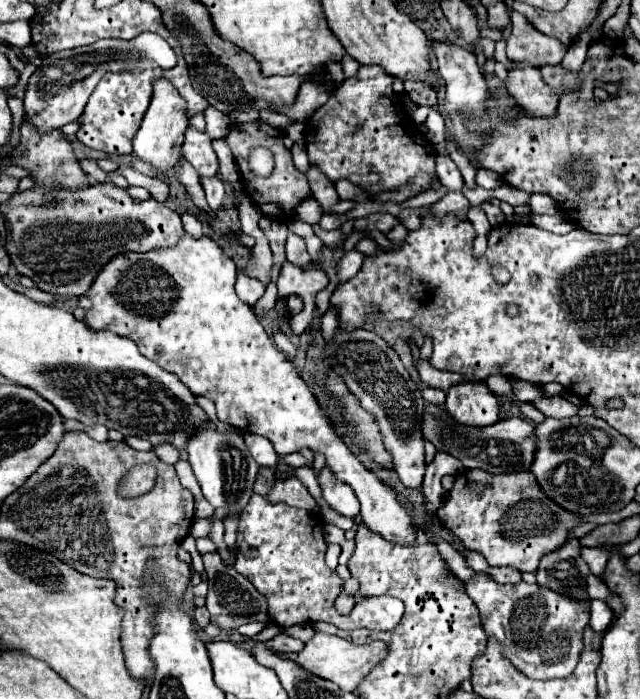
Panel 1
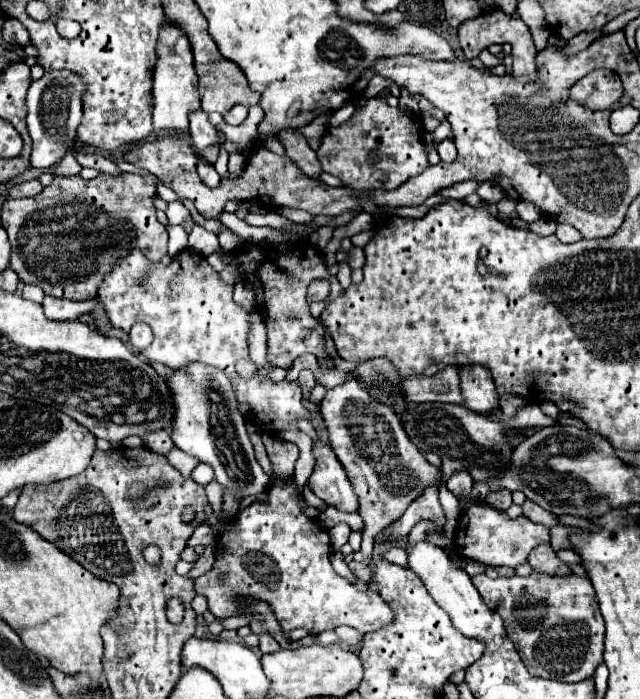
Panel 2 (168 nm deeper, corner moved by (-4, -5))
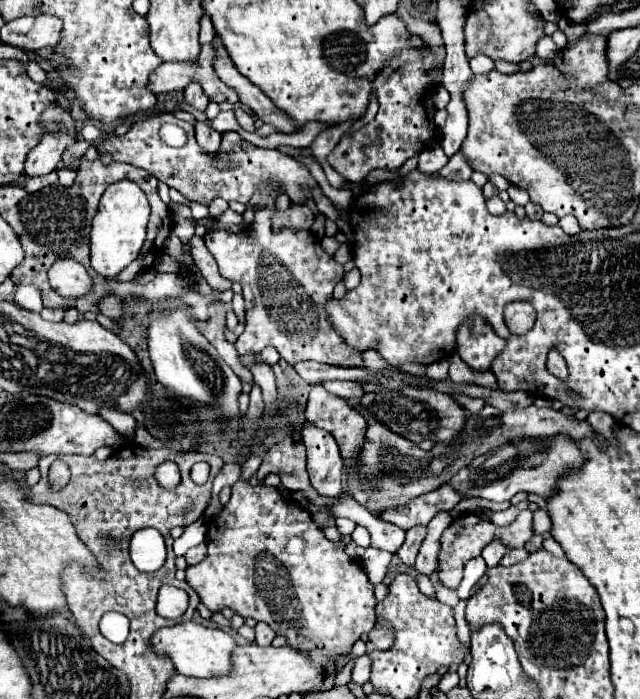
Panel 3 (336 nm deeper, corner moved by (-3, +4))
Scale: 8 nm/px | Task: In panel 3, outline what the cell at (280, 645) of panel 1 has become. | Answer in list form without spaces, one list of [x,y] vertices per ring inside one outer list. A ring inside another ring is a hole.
[[[256,623],[254,629],[256,629],[256,643],[258,645],[270,645],[272,639],[276,637],[276,633],[272,631],[272,627],[266,625],[266,623]]]

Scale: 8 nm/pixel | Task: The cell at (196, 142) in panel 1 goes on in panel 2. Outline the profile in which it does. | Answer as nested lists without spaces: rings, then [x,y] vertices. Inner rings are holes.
[[[197,110],[189,118],[189,132],[195,150],[205,150],[217,140],[217,130],[209,124],[209,114],[203,110]]]

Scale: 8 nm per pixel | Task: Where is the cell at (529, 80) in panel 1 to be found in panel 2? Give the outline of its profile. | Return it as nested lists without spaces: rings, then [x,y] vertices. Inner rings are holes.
[[[485,8],[479,18],[473,18],[469,22],[463,22],[463,26],[459,26],[459,44],[461,50],[465,54],[467,60],[477,58],[477,54],[485,48],[489,48],[491,44],[511,44],[511,56],[513,56],[513,76],[535,76],[537,68],[535,68],[535,44],[533,44],[533,36],[527,28],[527,24],[519,18],[511,18],[507,16],[501,8]]]

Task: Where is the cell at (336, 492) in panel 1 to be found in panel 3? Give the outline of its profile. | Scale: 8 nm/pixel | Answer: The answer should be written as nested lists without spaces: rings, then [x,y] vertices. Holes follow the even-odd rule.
[[[306,425],[302,429],[302,441],[306,445],[308,475],[312,487],[320,495],[328,497],[340,495],[344,479],[344,463],[334,437],[328,431],[322,431],[314,425]]]

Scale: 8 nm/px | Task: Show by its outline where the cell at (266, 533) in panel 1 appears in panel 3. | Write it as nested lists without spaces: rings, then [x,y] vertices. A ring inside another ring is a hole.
[[[236,481],[232,485],[232,499],[220,511],[220,515],[208,523],[206,545],[208,545],[208,553],[206,553],[204,561],[200,561],[198,565],[190,565],[186,569],[186,583],[200,595],[200,601],[210,611],[222,611],[224,607],[230,607],[234,613],[238,613],[242,617],[252,617],[256,621],[268,623],[278,635],[284,635],[288,639],[288,645],[292,645],[294,649],[306,653],[314,661],[314,665],[318,665],[318,667],[324,667],[328,659],[334,661],[334,655],[348,655],[350,649],[352,649],[352,645],[354,645],[354,641],[358,641],[362,633],[368,633],[376,625],[376,617],[374,617],[374,605],[376,605],[374,585],[368,581],[368,575],[364,573],[364,569],[360,565],[356,565],[356,561],[352,561],[344,553],[342,547],[338,549],[332,541],[328,541],[324,537],[324,531],[314,525],[310,511],[302,509],[300,505],[286,505],[286,501],[278,495],[278,491],[274,487],[266,487],[266,485],[252,487],[248,481]]]

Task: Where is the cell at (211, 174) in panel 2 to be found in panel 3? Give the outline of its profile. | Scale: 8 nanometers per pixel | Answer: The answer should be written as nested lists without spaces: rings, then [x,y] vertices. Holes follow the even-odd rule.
[[[196,123],[196,141],[210,155],[216,155],[220,149],[220,133],[206,123]]]

